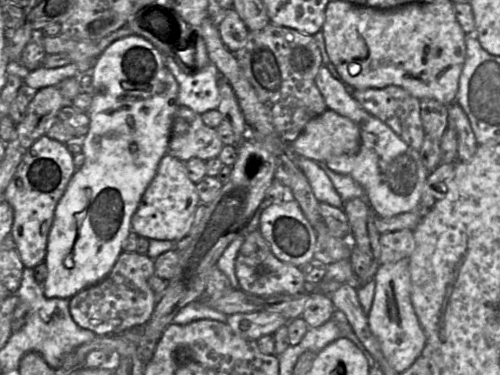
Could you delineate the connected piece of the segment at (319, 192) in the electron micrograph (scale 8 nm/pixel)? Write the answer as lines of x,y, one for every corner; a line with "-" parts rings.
297,157
297,165
306,176
316,200
331,206
343,208
344,202
335,190
331,180
317,162

